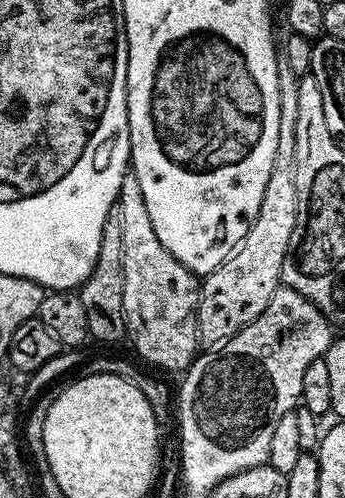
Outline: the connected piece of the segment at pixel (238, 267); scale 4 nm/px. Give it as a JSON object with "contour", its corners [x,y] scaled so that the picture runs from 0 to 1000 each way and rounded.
{"contour":[[[814,131],[803,139],[809,187],[809,291],[797,299],[797,323],[774,380],[762,380],[762,412],[716,460],[716,476],[606,552],[580,562],[571,588],[571,687],[586,699],[638,697],[681,669],[693,669],[728,645],[774,620],[786,596],[817,574],[820,516],[843,492],[843,468],[855,468],[855,436],[867,436],[867,388],[855,380],[855,283],[858,239],[867,235],[864,153]]]}

